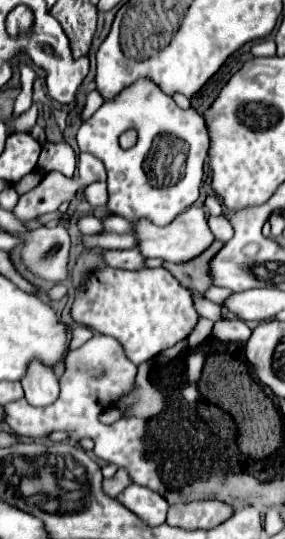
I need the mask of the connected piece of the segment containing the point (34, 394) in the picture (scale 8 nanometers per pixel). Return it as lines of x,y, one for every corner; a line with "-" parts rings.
34,359
34,363
30,363
24,379
20,379
26,399
30,405
34,407
44,407
56,401
58,397
58,377
52,369
48,369
48,365
40,363
38,359

